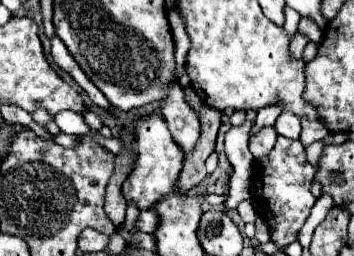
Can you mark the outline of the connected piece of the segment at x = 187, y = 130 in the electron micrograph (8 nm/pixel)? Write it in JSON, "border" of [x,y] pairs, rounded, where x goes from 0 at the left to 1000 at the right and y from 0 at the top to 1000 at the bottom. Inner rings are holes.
{"border":[[[483,332],[472,379],[455,395],[455,441],[500,566],[523,598],[540,598],[562,543],[562,465],[534,395],[523,387],[511,332]]]}

